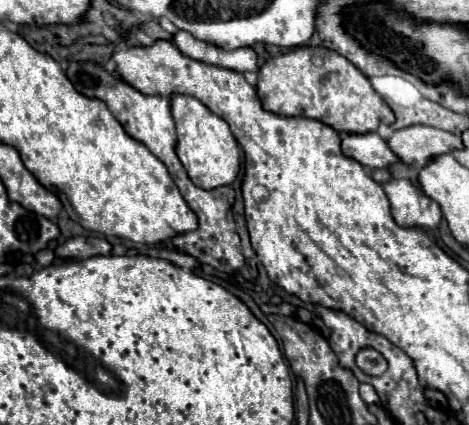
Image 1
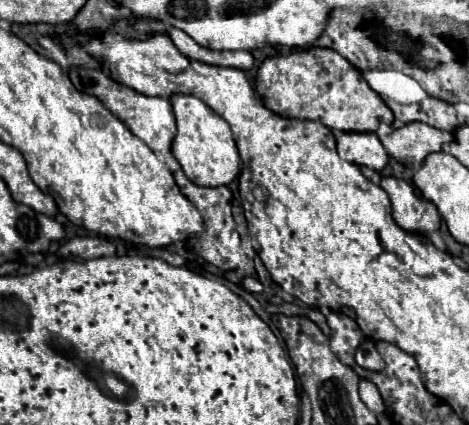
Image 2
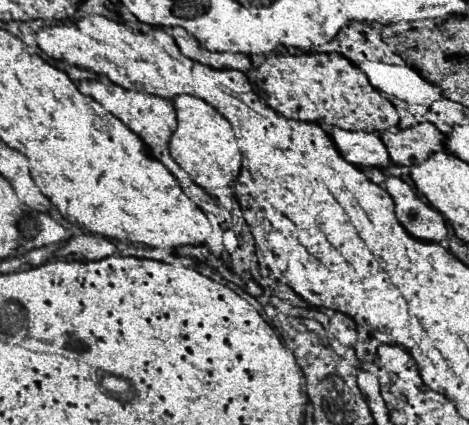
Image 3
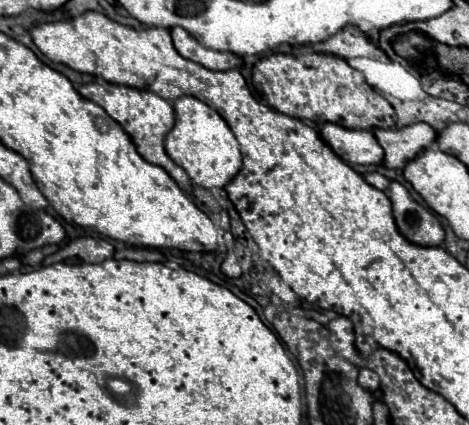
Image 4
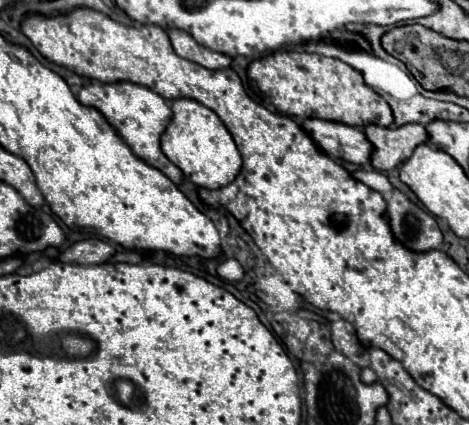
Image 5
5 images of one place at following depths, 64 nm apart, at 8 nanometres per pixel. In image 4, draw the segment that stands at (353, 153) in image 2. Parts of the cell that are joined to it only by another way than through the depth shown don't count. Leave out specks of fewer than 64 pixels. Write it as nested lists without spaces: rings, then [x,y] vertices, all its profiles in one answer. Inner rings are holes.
[[[322,124],[318,130],[326,146],[344,162],[350,164],[378,164],[382,148],[370,130],[344,128],[342,124]]]

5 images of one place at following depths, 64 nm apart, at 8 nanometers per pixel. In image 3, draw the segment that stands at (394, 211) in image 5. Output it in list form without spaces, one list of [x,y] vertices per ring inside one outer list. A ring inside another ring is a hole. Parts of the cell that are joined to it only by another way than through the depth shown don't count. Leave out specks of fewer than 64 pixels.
[[[386,178],[383,185],[393,200],[398,224],[408,236],[424,242],[440,242],[446,238],[446,226],[442,216],[420,200],[412,186],[400,178]]]

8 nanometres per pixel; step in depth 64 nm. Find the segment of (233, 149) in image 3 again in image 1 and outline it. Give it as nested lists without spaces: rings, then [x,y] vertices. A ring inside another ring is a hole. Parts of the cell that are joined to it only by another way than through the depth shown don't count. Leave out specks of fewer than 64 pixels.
[[[172,94],[170,104],[178,132],[176,154],[184,164],[190,180],[206,190],[232,184],[240,172],[240,148],[230,132],[230,126],[194,96]]]

